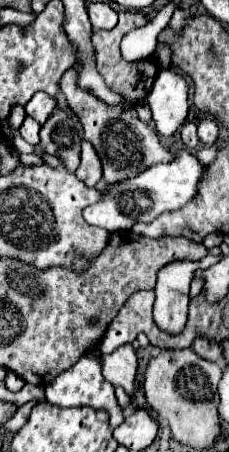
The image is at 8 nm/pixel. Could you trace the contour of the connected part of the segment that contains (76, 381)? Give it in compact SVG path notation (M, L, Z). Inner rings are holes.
M82 356L72 368L62 372L60 376L45 387L46 401L62 408L92 406L92 408L106 410L110 414L110 426L116 428L120 422L124 422L122 408L116 400L114 386L102 376L102 370L98 366L96 356Z

